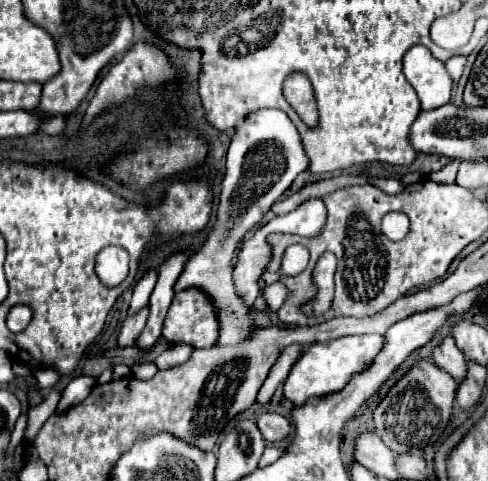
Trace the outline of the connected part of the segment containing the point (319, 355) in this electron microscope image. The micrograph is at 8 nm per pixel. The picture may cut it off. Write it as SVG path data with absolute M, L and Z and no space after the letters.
M382 334L348 336L342 340L330 340L330 344L312 344L288 374L284 382L284 396L294 406L304 406L310 398L324 398L328 394L340 392L356 374L360 374L374 362L374 358L380 354L382 348L384 348Z

